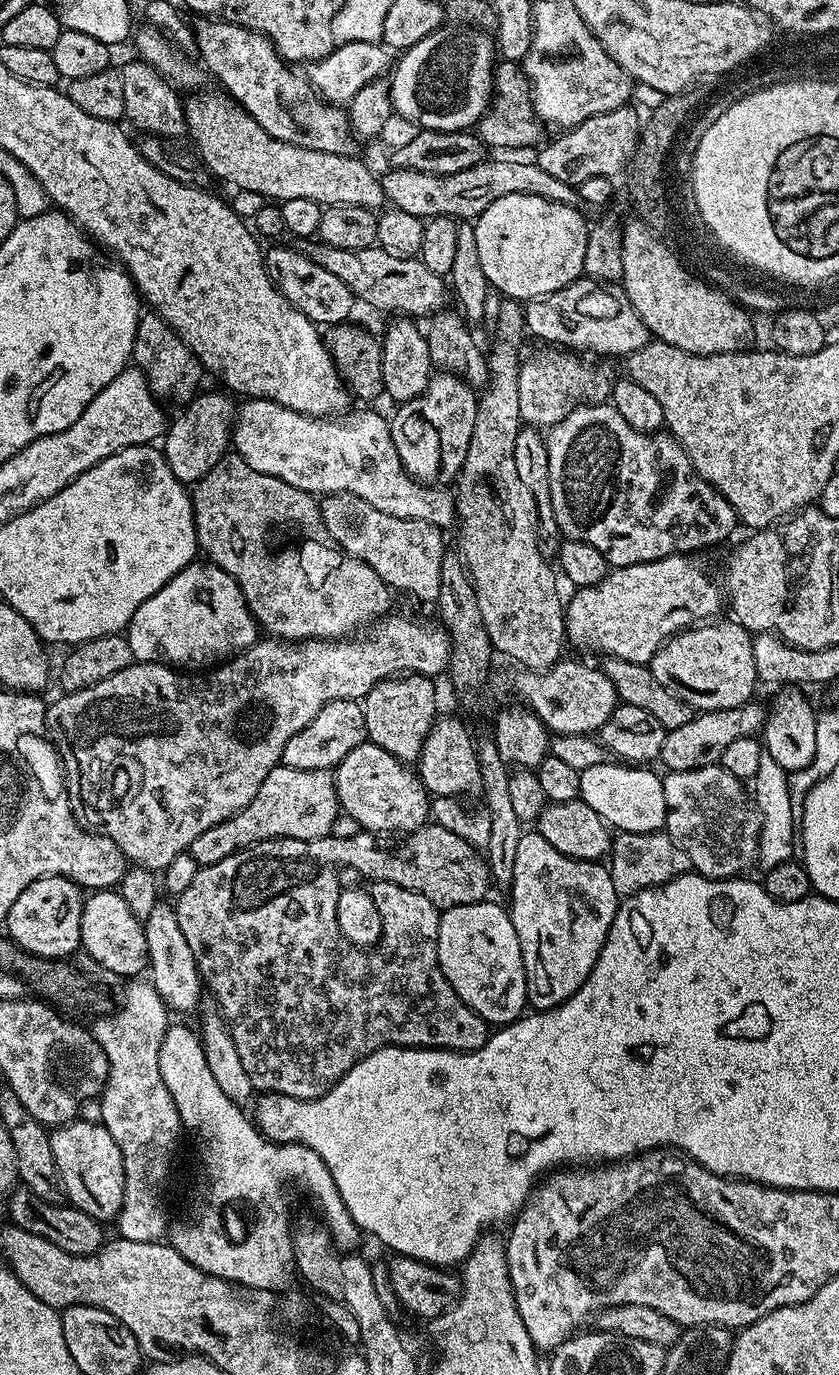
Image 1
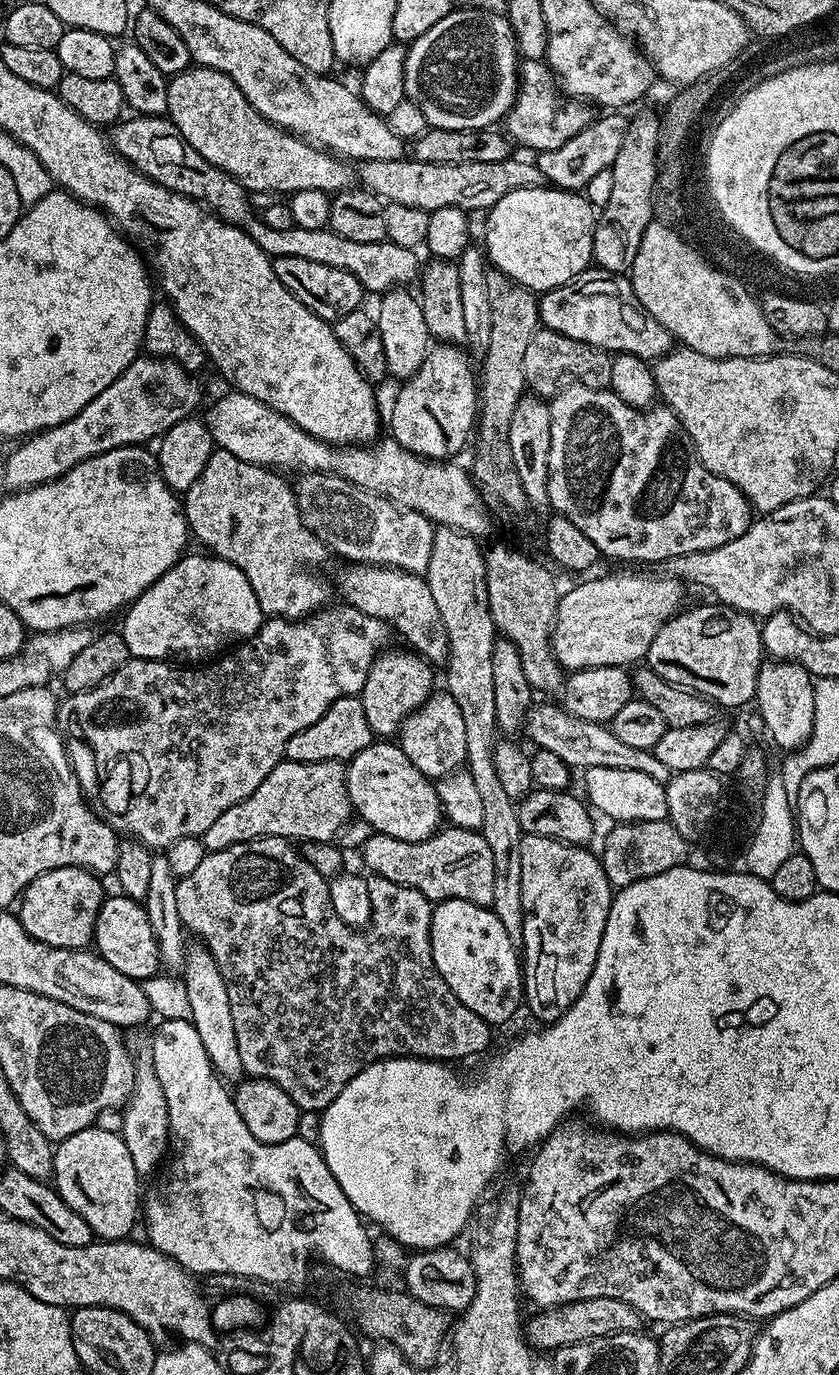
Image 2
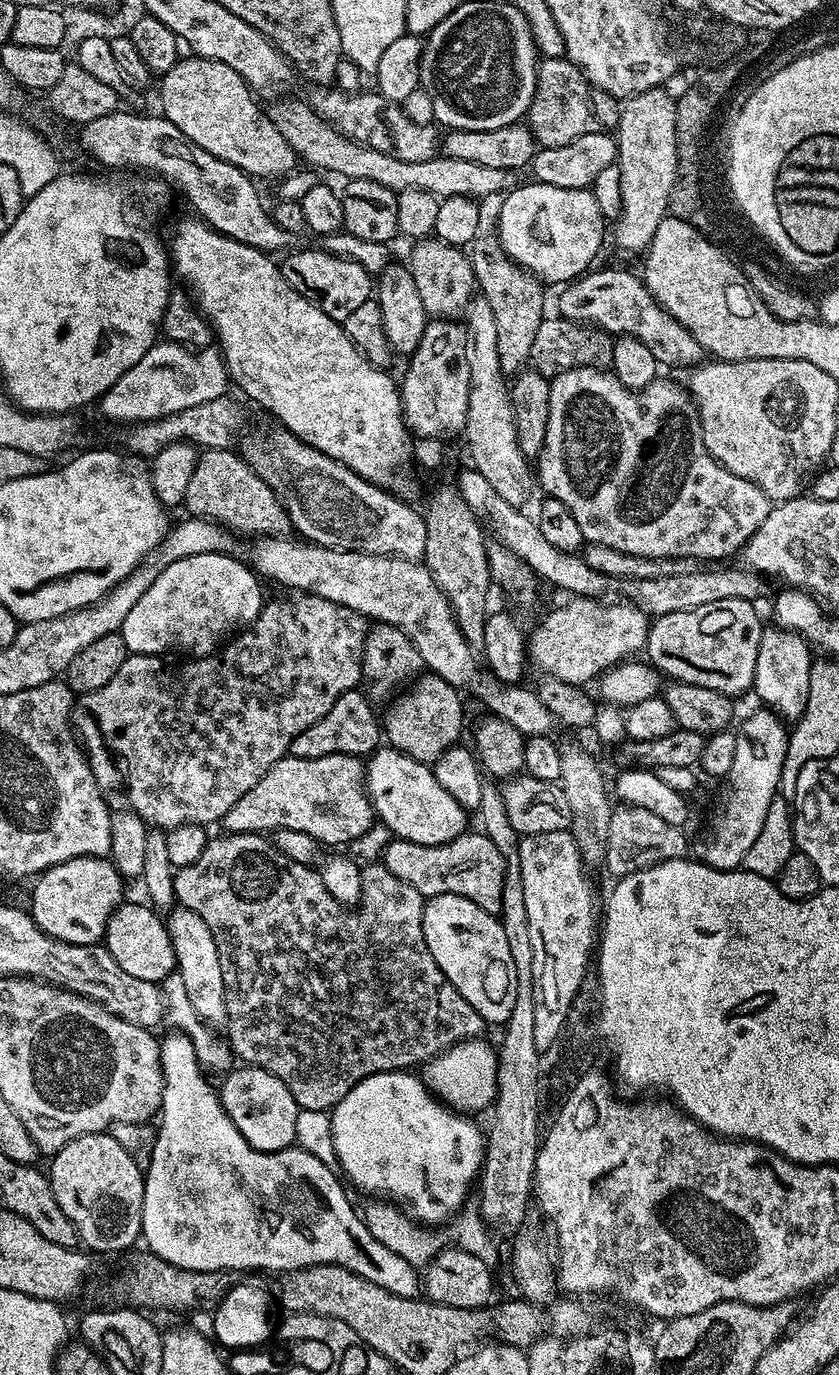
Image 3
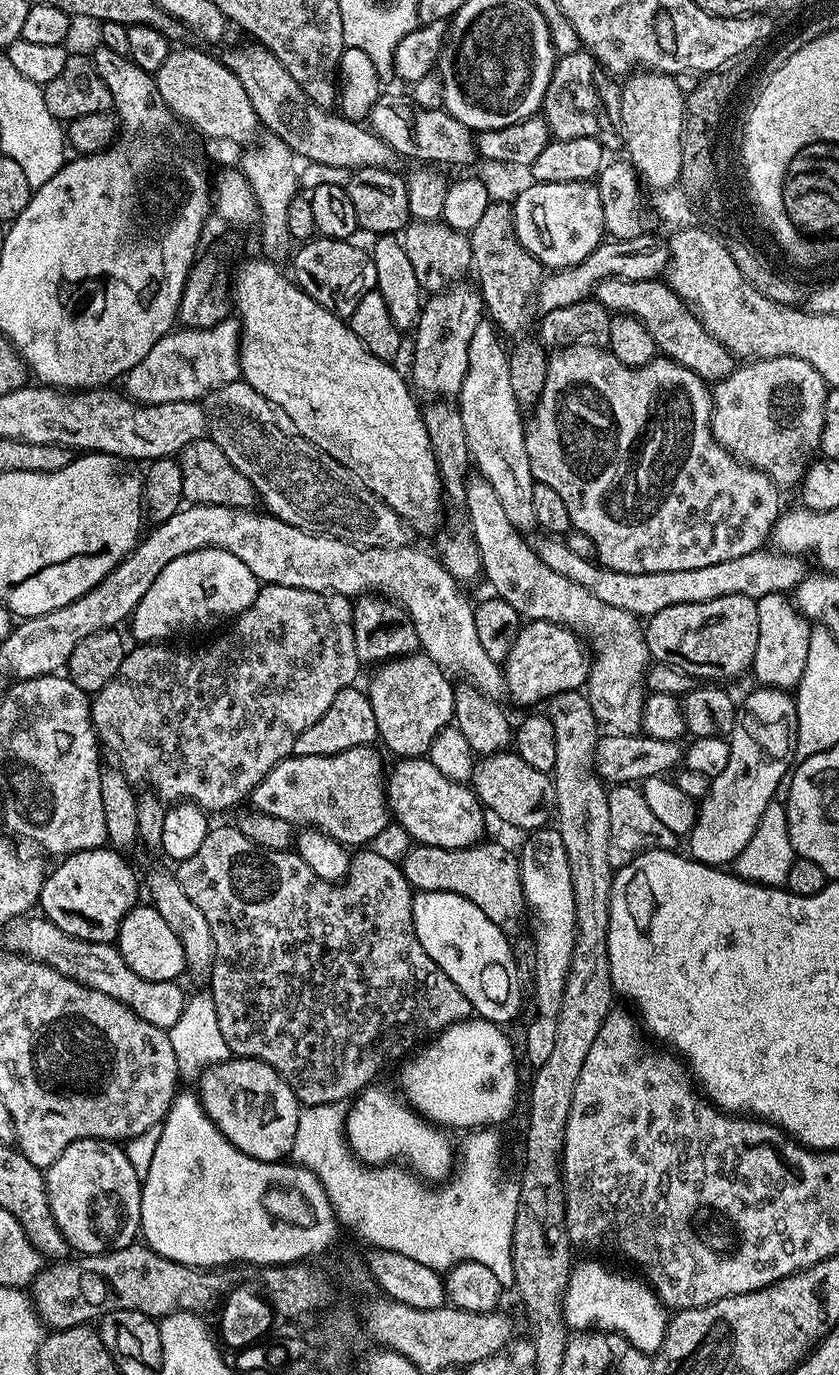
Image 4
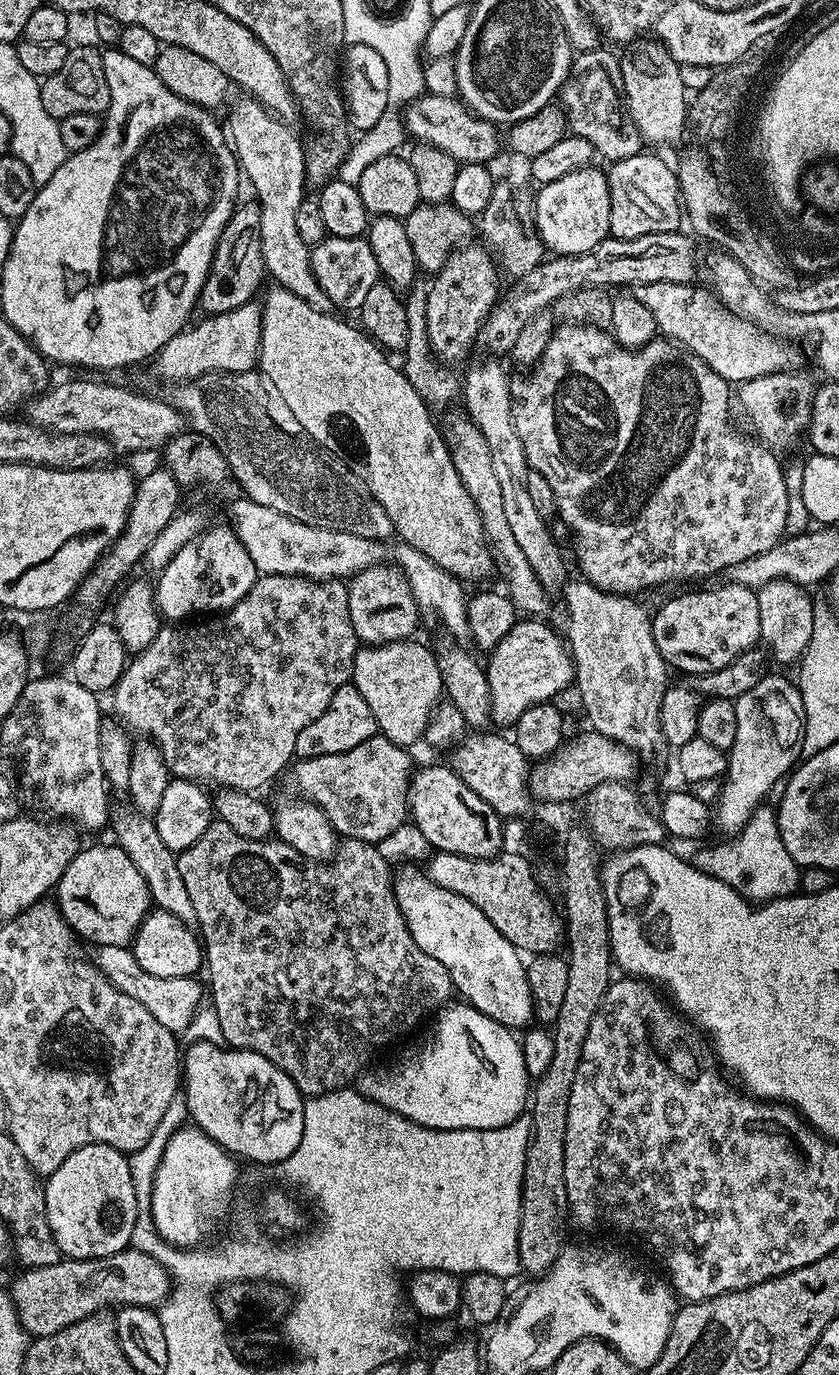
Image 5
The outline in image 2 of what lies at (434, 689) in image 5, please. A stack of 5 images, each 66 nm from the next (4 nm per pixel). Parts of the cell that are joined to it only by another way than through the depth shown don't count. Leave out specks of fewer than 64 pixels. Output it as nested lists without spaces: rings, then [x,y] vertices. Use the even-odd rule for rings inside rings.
[[[444,690],[432,695],[417,712],[406,718],[398,733],[398,743],[406,758],[410,758],[421,774],[433,782],[463,769],[467,758],[465,720],[454,698]]]

